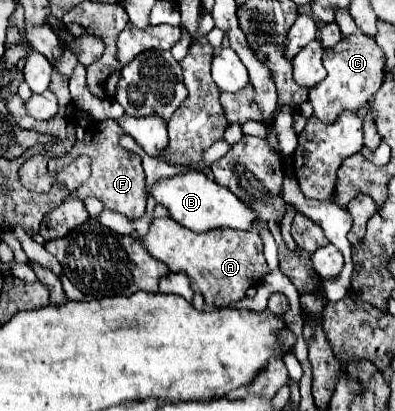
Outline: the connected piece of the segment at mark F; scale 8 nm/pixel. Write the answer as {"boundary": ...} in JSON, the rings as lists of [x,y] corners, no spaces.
{"boundary":[[[105,119],[105,121],[91,121],[85,137],[77,139],[71,151],[79,151],[91,157],[91,177],[77,189],[77,197],[85,199],[89,195],[97,197],[103,201],[107,209],[115,209],[123,213],[127,219],[139,219],[145,215],[145,201],[147,201],[147,191],[145,191],[145,173],[141,165],[141,157],[135,153],[125,151],[119,145],[123,129],[115,119]]]}

